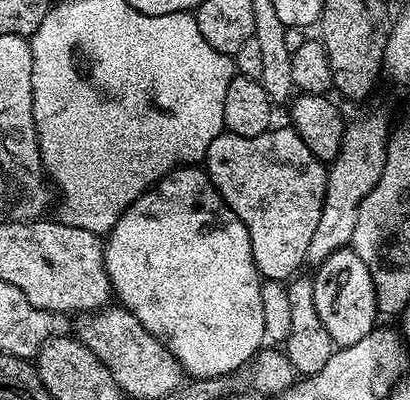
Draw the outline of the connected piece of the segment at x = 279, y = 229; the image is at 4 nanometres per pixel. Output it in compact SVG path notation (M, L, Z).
M271 127L255 137L223 131L216 139L212 139L204 158L204 168L210 176L211 183L248 231L252 255L259 274L267 281L283 283L289 282L306 261L308 243L312 243L312 235L316 231L316 226L320 224L320 211L324 211L328 172L323 161L312 155L304 139L300 139L300 135L295 133L293 128L285 128Z

